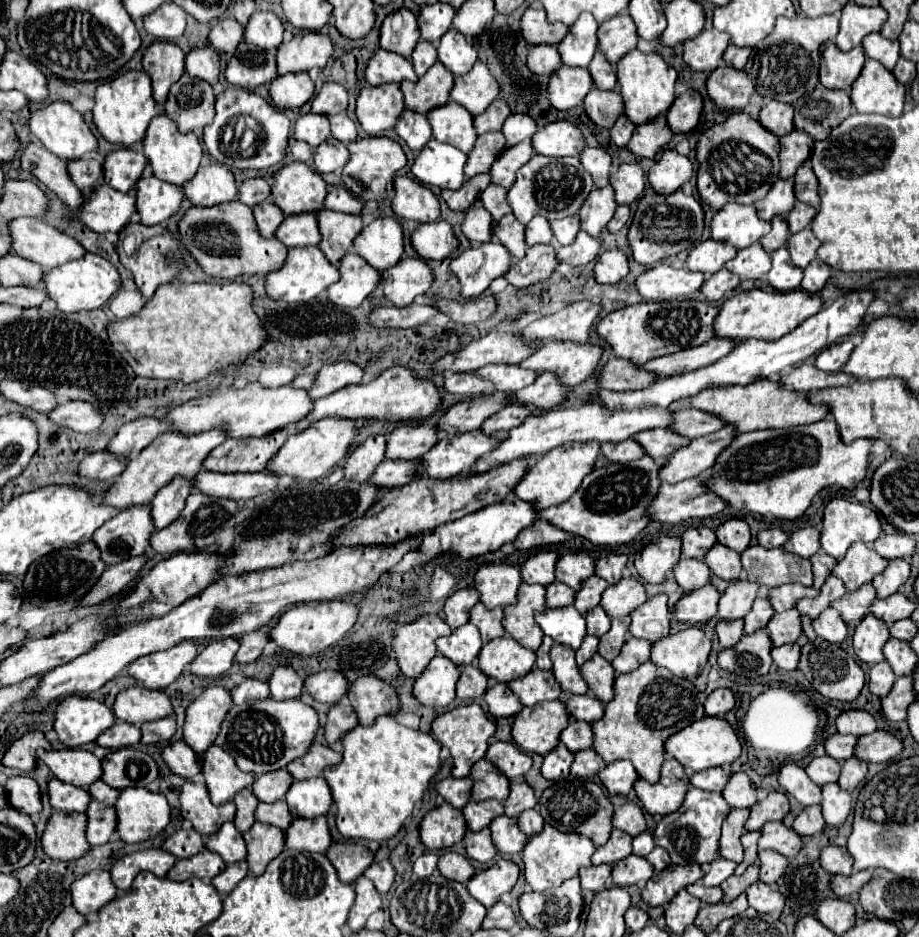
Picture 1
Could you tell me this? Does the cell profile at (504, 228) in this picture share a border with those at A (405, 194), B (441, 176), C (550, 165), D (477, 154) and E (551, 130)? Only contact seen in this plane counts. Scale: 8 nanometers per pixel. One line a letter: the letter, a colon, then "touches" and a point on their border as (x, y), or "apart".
A: apart
B: apart
C: touches (517, 219)
D: apart
E: apart

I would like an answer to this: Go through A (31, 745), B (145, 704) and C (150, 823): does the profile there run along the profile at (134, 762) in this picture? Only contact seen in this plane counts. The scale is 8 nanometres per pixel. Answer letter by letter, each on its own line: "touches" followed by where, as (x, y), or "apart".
A: apart
B: apart
C: touches (133, 786)

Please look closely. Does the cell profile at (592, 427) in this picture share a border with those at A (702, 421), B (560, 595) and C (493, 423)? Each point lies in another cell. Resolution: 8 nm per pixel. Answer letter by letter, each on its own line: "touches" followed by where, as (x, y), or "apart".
A: touches (671, 418)
B: apart
C: touches (520, 424)

